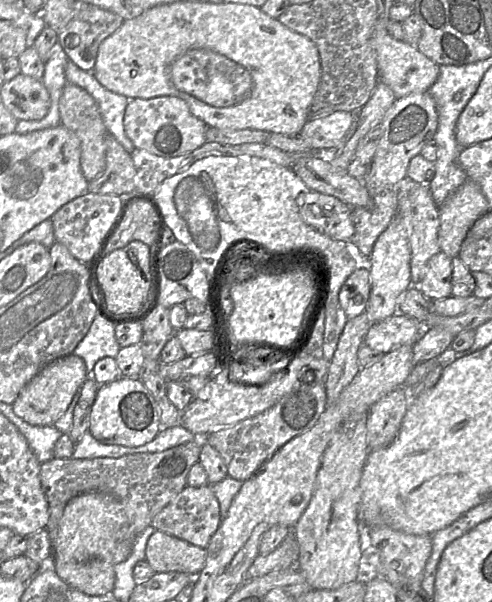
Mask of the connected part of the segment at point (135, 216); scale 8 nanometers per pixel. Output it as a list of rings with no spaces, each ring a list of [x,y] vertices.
[[[146,199],[133,201],[125,217],[108,243],[110,249],[120,249],[132,241],[142,241],[150,247],[150,263],[154,256],[160,232],[159,216],[152,203]]]

